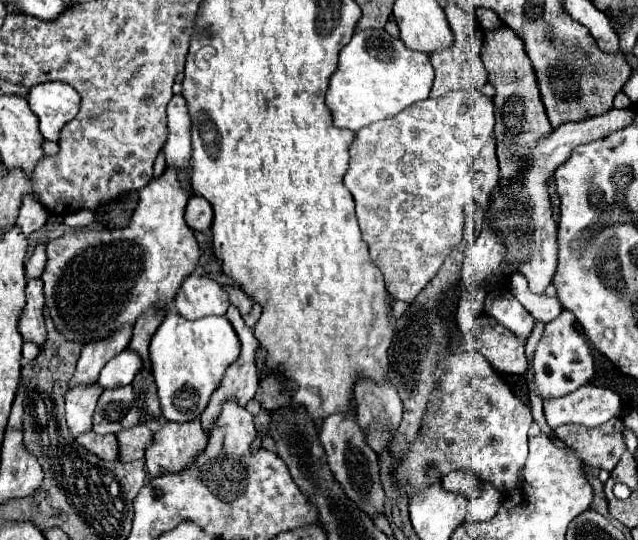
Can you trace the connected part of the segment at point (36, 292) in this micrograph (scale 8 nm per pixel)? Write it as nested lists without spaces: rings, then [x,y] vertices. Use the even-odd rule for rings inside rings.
[[[29,279],[25,293],[27,293],[27,305],[19,321],[19,333],[23,335],[25,341],[31,341],[37,347],[43,347],[47,341],[47,329],[43,319],[45,297],[43,297],[41,279]]]

